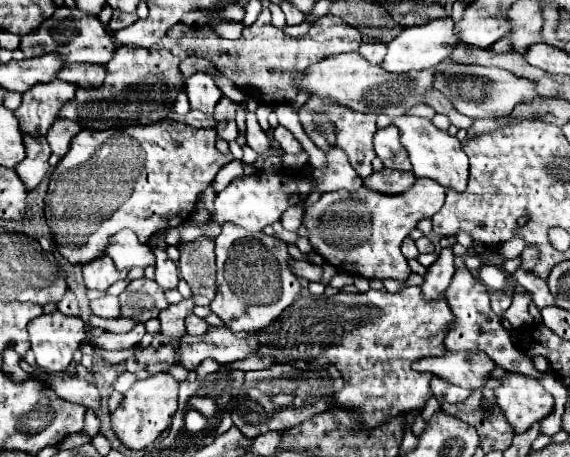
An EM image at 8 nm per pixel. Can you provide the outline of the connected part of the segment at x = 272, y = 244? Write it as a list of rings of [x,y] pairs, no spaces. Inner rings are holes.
[[[225,222],[221,234],[215,238],[217,267],[217,294],[209,308],[225,322],[233,332],[255,332],[263,330],[279,318],[279,314],[289,308],[301,294],[299,278],[291,270],[291,254],[283,240],[259,232],[251,236]],[[261,306],[261,308],[257,308]]]

